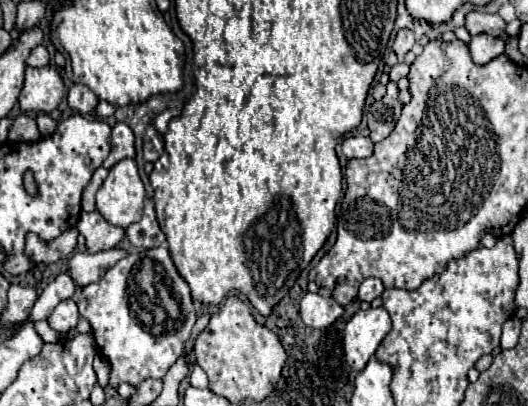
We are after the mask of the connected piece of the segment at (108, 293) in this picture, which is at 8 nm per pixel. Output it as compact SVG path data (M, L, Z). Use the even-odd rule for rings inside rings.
M166 246L150 248L140 254L128 254L126 258L122 258L102 276L102 280L80 290L78 308L80 316L86 318L92 326L92 334L100 354L110 364L108 384L112 388L118 388L124 382L138 386L146 378L164 378L168 368L180 358L196 322L196 310L190 290L186 286L186 280L178 274ZM148 278L156 280L148 282ZM136 284L154 284L156 292L164 290L166 298L162 298L162 306L152 304L152 308L146 308L144 304L140 304Z

